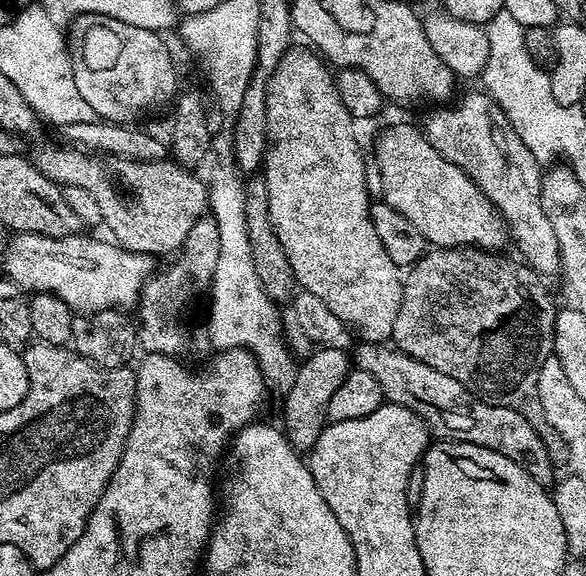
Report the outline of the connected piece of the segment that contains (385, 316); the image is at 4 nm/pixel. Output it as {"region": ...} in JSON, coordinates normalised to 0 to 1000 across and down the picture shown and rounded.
{"region":[[[505,78],[486,92],[457,142],[457,259],[451,266],[447,309],[461,342],[461,391],[468,391],[474,418],[488,432],[507,493],[534,521],[563,536],[596,576],[609,575],[616,590],[631,595],[655,595],[667,590],[689,514],[686,470],[666,453],[666,439],[659,439],[638,398],[628,345],[628,297],[608,243],[609,215],[584,179],[575,139],[568,125],[560,125],[561,111],[538,87],[519,82]]]}

